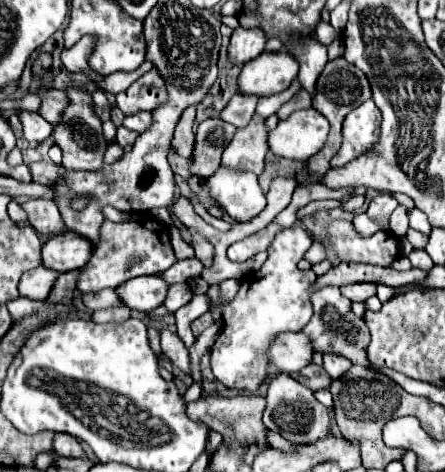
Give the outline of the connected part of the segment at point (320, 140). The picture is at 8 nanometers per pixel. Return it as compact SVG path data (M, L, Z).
M313 108L297 110L269 134L269 148L281 158L309 160L325 146L327 136L329 122L323 114Z

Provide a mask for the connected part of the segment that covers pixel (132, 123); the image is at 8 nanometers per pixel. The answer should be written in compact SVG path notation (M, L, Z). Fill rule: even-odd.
M137 112L133 116L125 116L123 120L123 126L127 130L133 130L137 134L143 134L145 130L149 130L149 122L153 122L153 116L151 112Z

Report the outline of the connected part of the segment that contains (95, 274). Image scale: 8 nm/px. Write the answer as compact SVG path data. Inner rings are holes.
M135 220L127 224L105 222L101 228L101 242L95 246L91 260L81 268L81 276L77 280L77 288L83 294L97 292L103 288L115 288L123 282L143 276L143 274L161 274L175 264L175 254L169 240L169 228L149 220Z

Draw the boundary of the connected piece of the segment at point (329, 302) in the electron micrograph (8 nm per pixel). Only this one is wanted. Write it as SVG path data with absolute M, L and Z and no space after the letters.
M337 286L321 288L319 292L315 292L311 296L311 304L313 304L313 318L309 320L309 324L301 332L309 334L309 340L313 342L313 350L321 352L321 354L329 354L329 350L337 350L337 354L345 354L345 358L349 358L351 364L365 366L365 368L373 370L371 362L367 362L369 330L367 330L363 318L349 314L351 302L341 296L339 288Z

